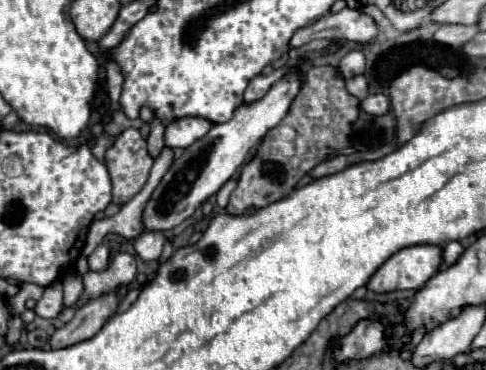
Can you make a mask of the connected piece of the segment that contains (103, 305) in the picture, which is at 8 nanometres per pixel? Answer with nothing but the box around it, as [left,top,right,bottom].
[51,291,117,349]

